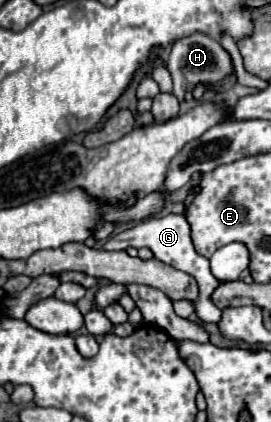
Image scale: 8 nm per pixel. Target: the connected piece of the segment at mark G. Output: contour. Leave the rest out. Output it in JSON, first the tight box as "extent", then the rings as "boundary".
{"extent":[102,213,222,323],"boundary":[[[170,213],[166,217],[156,217],[156,219],[142,221],[142,223],[134,225],[134,227],[130,227],[130,229],[126,229],[126,231],[110,237],[102,245],[102,249],[106,249],[106,251],[122,251],[126,247],[136,247],[136,249],[148,247],[158,261],[170,263],[172,267],[182,269],[184,273],[190,273],[196,279],[196,283],[198,283],[198,299],[194,301],[194,313],[198,315],[198,319],[202,323],[216,323],[216,321],[220,321],[220,313],[222,311],[212,303],[212,293],[214,293],[216,286],[219,285],[219,281],[211,273],[208,259],[202,257],[194,249],[194,243],[192,243],[192,237],[190,237],[190,225],[188,225],[188,221],[186,221],[184,215]]]}

